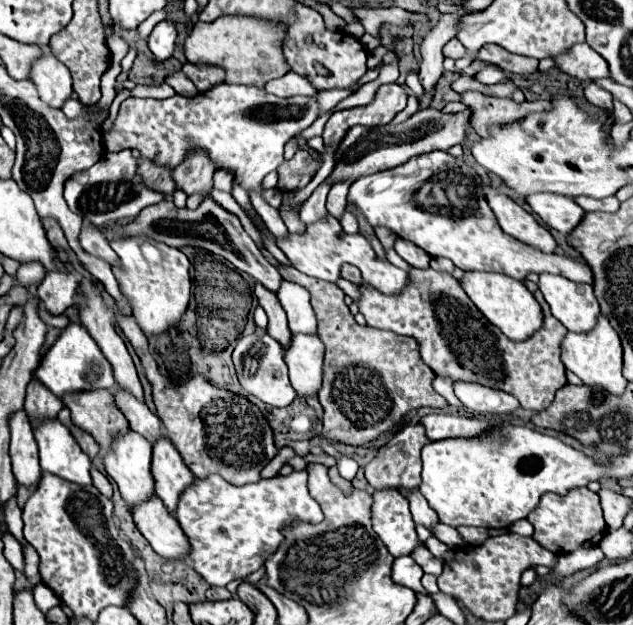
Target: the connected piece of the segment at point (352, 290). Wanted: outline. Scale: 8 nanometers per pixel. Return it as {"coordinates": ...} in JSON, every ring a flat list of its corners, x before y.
{"coordinates":[[341,280,341,282,337,282,337,286,339,286,347,296,351,296,355,302,361,300,361,288,359,288,357,284,353,284,353,282,349,282,349,280]]}

